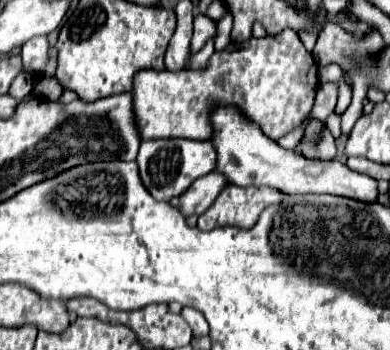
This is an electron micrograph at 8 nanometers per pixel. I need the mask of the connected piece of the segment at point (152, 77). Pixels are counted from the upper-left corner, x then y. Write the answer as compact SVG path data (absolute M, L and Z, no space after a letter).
M285 29L275 37L251 37L245 43L231 43L223 51L215 51L203 71L137 71L133 77L133 115L141 139L211 139L211 107L233 103L257 121L271 139L279 139L305 123L303 139L317 141L325 129L323 121L311 117L317 87L319 75L313 55L303 47L297 31Z

